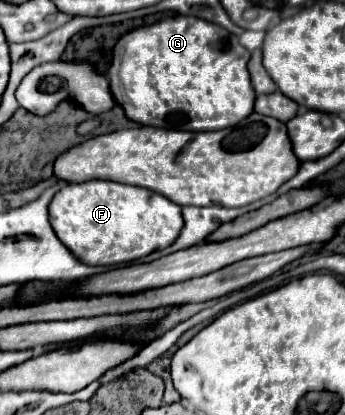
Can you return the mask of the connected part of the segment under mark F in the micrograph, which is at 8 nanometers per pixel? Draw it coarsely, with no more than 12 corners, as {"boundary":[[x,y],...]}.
{"boundary":[[88,180],[50,202],[60,242],[90,266],[168,248],[180,206]]}

